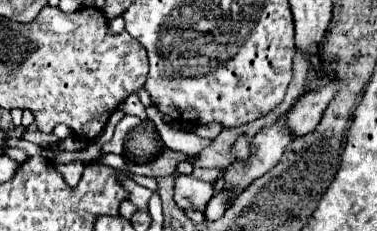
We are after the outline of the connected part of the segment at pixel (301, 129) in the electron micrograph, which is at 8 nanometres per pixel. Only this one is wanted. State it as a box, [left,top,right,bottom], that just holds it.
[285,83,337,137]

